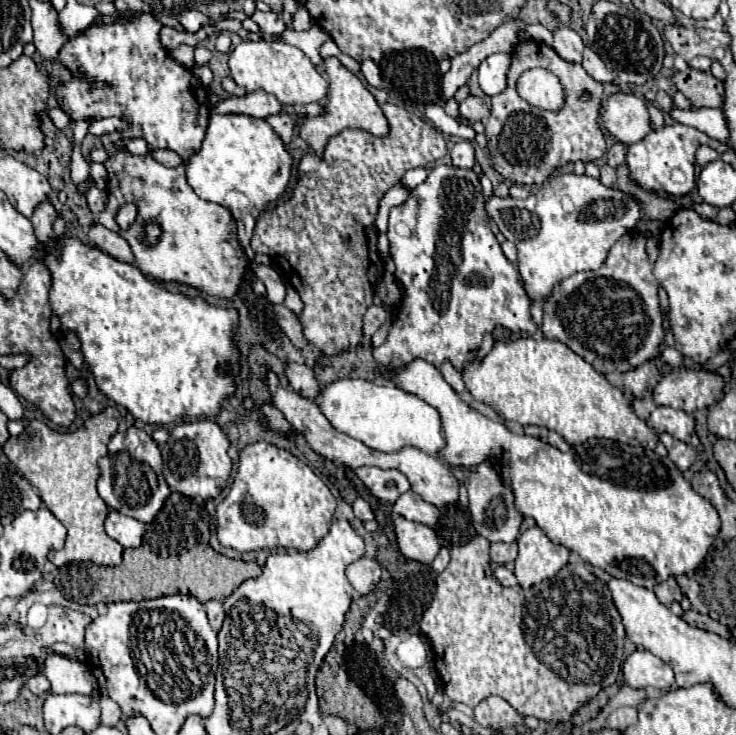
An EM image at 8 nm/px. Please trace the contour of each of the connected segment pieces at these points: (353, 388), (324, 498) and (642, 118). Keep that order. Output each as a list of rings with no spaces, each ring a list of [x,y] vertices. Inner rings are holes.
[[[338,379],[320,387],[314,403],[336,431],[348,433],[364,445],[384,453],[412,445],[424,453],[436,455],[446,443],[438,411],[416,395],[410,395],[394,385],[376,385],[364,379]]]
[[[252,443],[240,451],[240,465],[230,493],[216,507],[216,535],[224,547],[236,551],[276,547],[308,551],[328,533],[334,509],[334,495],[308,465],[270,443]]]
[[[610,95],[602,105],[602,125],[624,145],[638,143],[650,131],[646,103],[636,95]]]

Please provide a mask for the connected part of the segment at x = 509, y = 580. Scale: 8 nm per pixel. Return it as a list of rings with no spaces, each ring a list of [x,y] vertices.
[[[494,565],[494,567],[492,567],[492,575],[494,575],[494,579],[496,579],[500,585],[504,585],[504,587],[516,585],[516,575],[512,573],[512,569],[508,569],[508,567],[504,567],[504,565]]]

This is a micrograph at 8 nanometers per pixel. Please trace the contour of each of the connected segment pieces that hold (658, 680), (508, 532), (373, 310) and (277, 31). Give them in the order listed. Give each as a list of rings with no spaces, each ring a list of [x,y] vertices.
[[[646,649],[634,651],[622,667],[624,681],[636,689],[640,687],[658,687],[658,689],[668,689],[674,683],[672,667],[654,657]]]
[[[490,463],[478,465],[474,471],[468,475],[468,499],[470,499],[470,515],[472,515],[472,525],[478,535],[486,537],[488,541],[502,541],[502,543],[512,543],[518,533],[520,533],[520,523],[522,515],[514,509],[514,497],[512,491],[506,489]]]
[[[372,305],[372,307],[366,311],[366,315],[364,315],[364,325],[362,325],[362,335],[364,335],[364,339],[370,339],[384,321],[386,321],[386,309]]]
[[[256,11],[250,19],[256,21],[258,27],[260,27],[264,33],[268,33],[268,35],[282,35],[282,33],[286,31],[286,25],[284,25],[282,17],[280,17],[278,13],[274,13],[274,11],[270,11],[270,13]]]

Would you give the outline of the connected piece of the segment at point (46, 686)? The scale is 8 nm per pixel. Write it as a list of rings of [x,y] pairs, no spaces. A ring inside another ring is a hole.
[[[34,675],[34,677],[30,677],[30,679],[26,681],[26,687],[28,687],[34,695],[44,695],[44,693],[50,691],[50,683],[48,683],[48,679],[46,679],[44,675]]]

